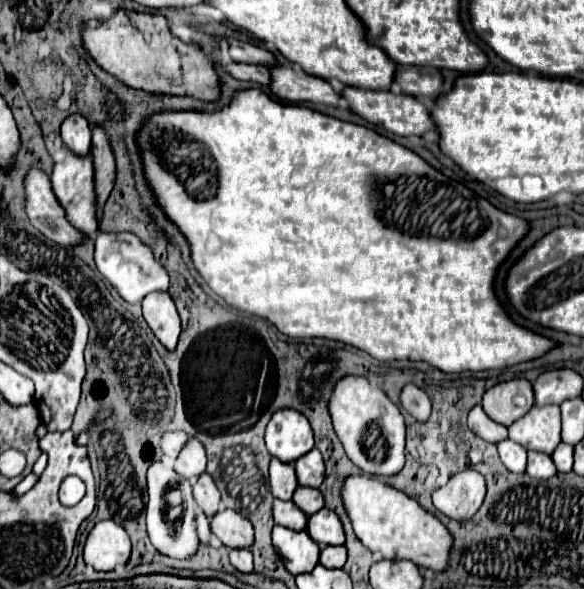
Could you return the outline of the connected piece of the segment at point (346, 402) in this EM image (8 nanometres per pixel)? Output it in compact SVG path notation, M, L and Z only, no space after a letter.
M343 377L329 401L329 413L347 457L371 475L397 475L405 465L405 421L395 403L365 377Z

